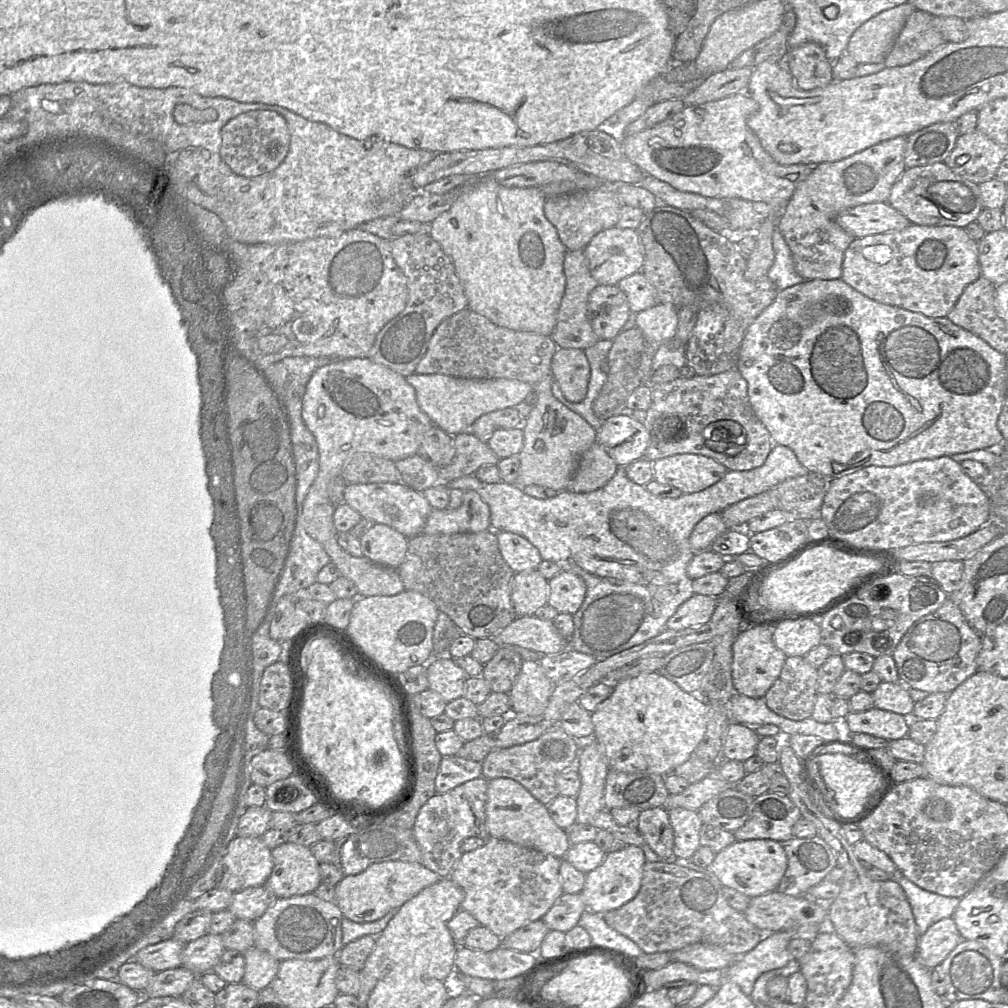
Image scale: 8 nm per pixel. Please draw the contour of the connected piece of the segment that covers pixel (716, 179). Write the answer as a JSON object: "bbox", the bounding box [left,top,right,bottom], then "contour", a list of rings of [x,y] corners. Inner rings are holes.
{"bbox":[621,91,813,282],"contour":[[[743,91],[720,100],[685,106],[671,118],[652,128],[625,136],[621,141],[625,156],[645,175],[666,182],[679,191],[711,198],[765,202],[774,209],[774,215],[766,218],[756,229],[757,245],[747,256],[744,275],[753,282],[768,278],[775,259],[772,234],[780,213],[813,169],[806,164],[778,164],[765,151],[747,125],[748,118],[757,110],[757,102]]]}

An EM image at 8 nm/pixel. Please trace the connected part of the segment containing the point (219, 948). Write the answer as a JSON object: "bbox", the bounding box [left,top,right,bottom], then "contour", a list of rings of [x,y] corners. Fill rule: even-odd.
{"bbox":[181,934,225,976],"contour":[[[207,934],[185,945],[181,967],[201,976],[213,971],[225,951],[221,935]]]}

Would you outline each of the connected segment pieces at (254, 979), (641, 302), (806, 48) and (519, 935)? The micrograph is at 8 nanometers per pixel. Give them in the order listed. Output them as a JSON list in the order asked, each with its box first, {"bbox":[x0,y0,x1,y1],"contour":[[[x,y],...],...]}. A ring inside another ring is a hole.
[{"bbox":[242,947,280,992],"contour":[[[256,947],[246,951],[244,957],[246,967],[242,983],[259,992],[273,981],[280,961]]]},{"bbox":[617,271,658,313],"contour":[[[640,271],[623,278],[617,286],[626,295],[629,309],[633,313],[639,313],[658,303],[655,289]]]},{"bbox":[786,42,834,91],"contour":[[[805,42],[790,48],[786,57],[798,88],[810,91],[826,87],[834,81],[833,62],[828,59],[825,49],[820,44]]]},{"bbox":[501,919,549,953],"contour":[[[542,919],[533,921],[501,938],[501,946],[519,952],[537,953],[549,928]]]}]

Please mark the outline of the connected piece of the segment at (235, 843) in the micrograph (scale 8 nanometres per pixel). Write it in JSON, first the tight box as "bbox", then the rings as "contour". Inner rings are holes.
{"bbox":[218,837,274,892],"contour":[[[261,837],[229,841],[218,874],[218,886],[231,892],[265,885],[274,866],[270,849]]]}

